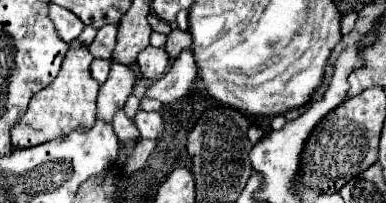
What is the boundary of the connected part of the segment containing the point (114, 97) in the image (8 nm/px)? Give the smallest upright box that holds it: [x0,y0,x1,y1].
[97,61,139,123]

